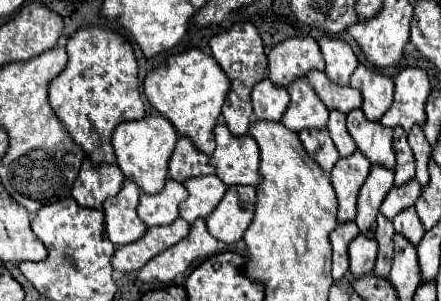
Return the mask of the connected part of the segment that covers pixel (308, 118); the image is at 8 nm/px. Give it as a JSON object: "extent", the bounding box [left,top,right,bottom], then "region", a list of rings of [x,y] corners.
{"extent":[281,77,329,133],"region":[[[305,77],[291,83],[291,87],[287,91],[291,95],[291,103],[289,103],[289,107],[281,119],[281,123],[287,129],[299,133],[303,129],[327,127],[329,111],[317,99],[315,91],[311,91],[311,85],[305,81]]]}

